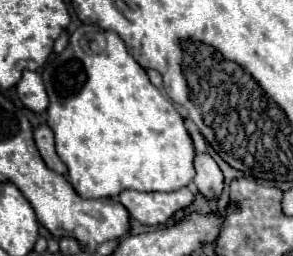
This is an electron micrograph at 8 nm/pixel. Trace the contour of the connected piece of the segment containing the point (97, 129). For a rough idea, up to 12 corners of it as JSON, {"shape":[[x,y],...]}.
{"shape":[[80,25],[42,69],[84,199],[194,179],[182,115]]}

